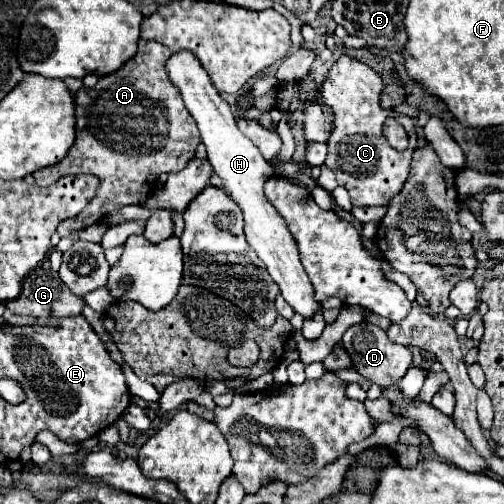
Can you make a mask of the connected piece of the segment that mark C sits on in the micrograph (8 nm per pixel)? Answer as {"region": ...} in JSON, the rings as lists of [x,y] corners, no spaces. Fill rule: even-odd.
{"region":[[[339,56],[329,68],[321,86],[323,102],[335,112],[335,130],[327,144],[327,166],[337,174],[339,186],[345,186],[349,190],[353,206],[387,206],[391,198],[401,192],[409,176],[411,154],[417,148],[417,132],[411,118],[401,116],[395,110],[383,110],[379,106],[381,90],[381,76],[373,68],[351,56]],[[387,118],[395,118],[407,130],[407,150],[397,152],[385,140],[381,128]]]}

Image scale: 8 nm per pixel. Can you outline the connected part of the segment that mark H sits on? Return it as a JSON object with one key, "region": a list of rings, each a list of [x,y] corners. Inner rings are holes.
{"region":[[[191,52],[173,54],[171,60],[167,62],[167,70],[169,70],[171,82],[181,90],[187,110],[191,112],[191,116],[195,118],[199,126],[203,144],[207,148],[207,160],[211,162],[215,174],[223,180],[223,190],[243,210],[245,234],[247,234],[249,246],[265,262],[269,274],[279,284],[281,296],[287,300],[287,304],[303,318],[313,318],[321,306],[313,296],[313,286],[305,274],[305,268],[301,266],[295,242],[291,234],[287,232],[283,218],[275,212],[275,208],[263,196],[263,184],[267,182],[267,176],[273,174],[273,166],[261,156],[259,148],[255,148],[255,144],[239,132],[235,118],[229,110],[229,104],[221,98],[219,92],[215,92],[207,72],[203,72],[203,66],[199,64],[199,60],[195,60],[195,56],[191,56]]]}

